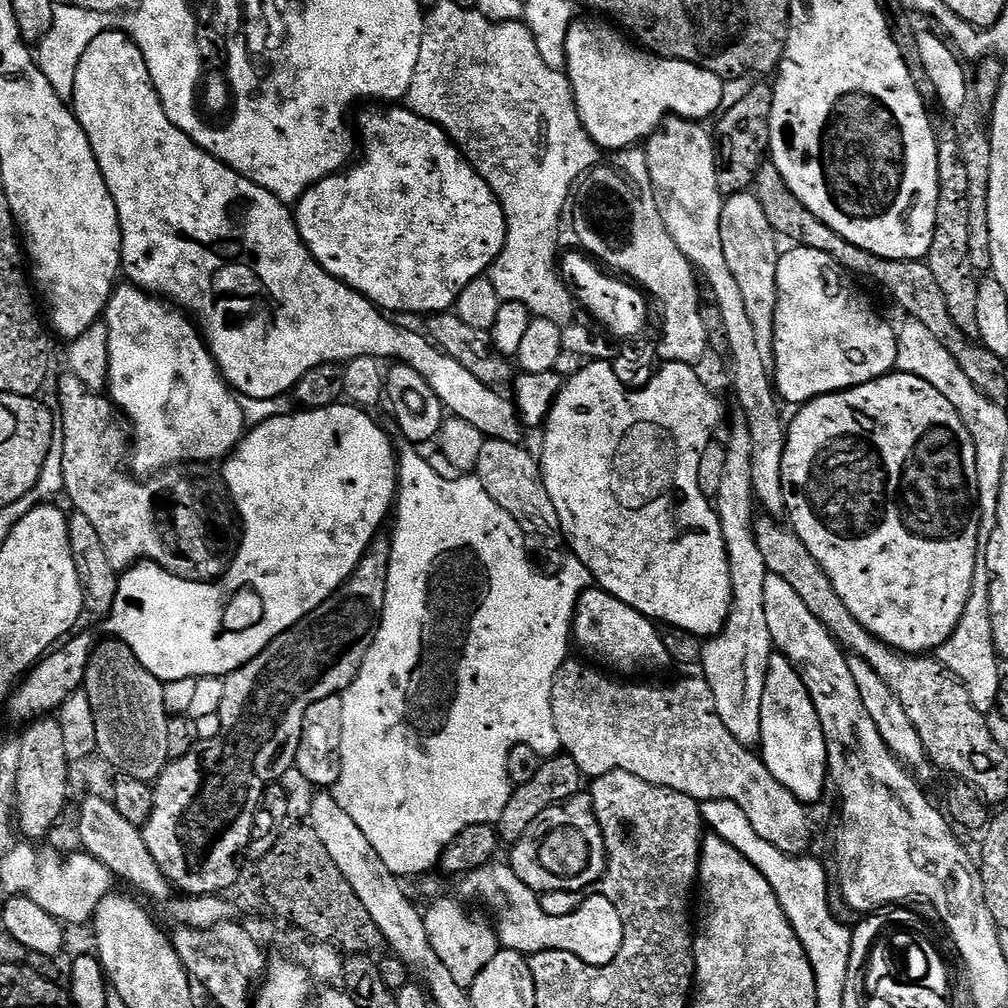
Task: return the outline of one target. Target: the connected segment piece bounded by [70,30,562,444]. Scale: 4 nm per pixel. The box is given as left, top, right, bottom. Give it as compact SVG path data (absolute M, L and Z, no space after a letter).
M109 30L98 34L98 38L94 38L94 42L90 42L90 46L86 50L86 54L82 54L82 58L78 62L78 70L74 74L74 90L72 91L70 107L76 113L76 121L82 126L82 130L94 150L94 158L102 170L102 178L106 182L106 186L114 198L114 206L118 210L118 218L120 219L120 262L127 283L135 284L137 288L143 288L145 292L155 294L165 301L174 302L175 307L183 310L185 313L191 314L208 345L208 349L212 351L212 356L216 360L221 374L224 375L224 379L228 381L229 385L241 397L272 399L275 396L283 396L291 393L299 382L299 379L308 370L312 370L316 366L322 366L323 363L339 364L353 360L354 358L374 356L384 362L397 360L399 363L408 364L414 370L418 370L418 374L422 374L422 378L426 378L430 390L434 390L434 394L438 394L441 404L444 405L445 409L451 415L462 418L462 422L470 422L470 426L474 426L474 430L478 430L489 440L501 440L502 442L510 442L511 444L520 444L522 440L520 438L520 420L526 427L537 427L536 429L539 429L547 421L552 404L558 398L562 387L562 376L559 376L559 371L553 370L543 372L542 374L520 372L515 377L516 408L520 411L519 416L516 413L515 406L506 397L499 396L496 393L499 391L493 385L483 384L481 380L474 378L474 374L470 374L470 370L466 370L466 366L462 366L462 362L458 362L454 358L447 356L444 352L441 352L428 339L427 335L420 333L419 336L412 328L399 328L392 321L395 319L385 315L375 304L369 302L361 292L356 292L353 288L349 288L347 284L332 277L315 260L310 254L310 250L300 240L300 231L296 225L296 217L289 205L281 202L274 194L270 194L270 190L262 190L262 186L250 182L250 178L238 174L231 166L224 164L218 158L211 156L206 150L199 148L185 132L178 130L178 126L174 126L174 122L170 122L170 118L160 101L158 90L150 78L150 70L146 66L146 58L142 54L140 47L132 41L132 37L127 32L123 30Z

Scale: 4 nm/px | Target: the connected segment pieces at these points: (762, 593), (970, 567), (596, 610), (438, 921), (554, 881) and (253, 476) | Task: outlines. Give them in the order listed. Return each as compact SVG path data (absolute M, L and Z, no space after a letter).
M736 414L732 420L732 437L726 440L724 444L726 450L726 467L722 473L722 486L718 486L718 494L714 498L714 507L717 514L720 515L720 525L722 526L722 538L726 542L726 554L730 562L730 586L732 587L732 605L728 611L728 620L724 624L724 629L721 630L717 636L705 639L702 644L702 651L700 654L700 664L704 672L702 672L703 679L708 681L712 697L714 698L714 706L718 710L718 718L722 718L722 726L726 726L726 730L730 730L730 734L734 734L734 738L738 738L738 742L742 746L756 750L759 749L760 739L762 738L762 694L766 686L766 670L770 658L774 654L774 645L770 638L770 626L766 626L766 578L770 575L768 567L766 566L766 558L762 558L762 550L758 550L758 542L756 541L756 529L754 527L754 515L752 511L757 511L758 505L752 495L752 479L750 478L750 458L754 454L754 442L750 442L750 426L748 420L742 414Z
M895 370L889 372L887 376L880 376L877 380L859 384L856 388L847 388L844 392L832 392L829 396L819 396L817 400L809 400L797 412L800 413L793 420L790 420L790 423L787 425L784 437L784 453L782 454L782 490L786 498L787 519L792 519L790 521L792 531L796 533L797 538L806 546L806 550L810 550L810 554L814 554L814 558L822 566L824 573L830 578L838 598L842 598L842 602L846 602L846 610L850 610L850 614L854 614L857 622L862 626L866 626L866 630L870 630L870 634L874 634L881 642L889 644L898 652L907 652L909 654L935 653L954 634L958 622L968 612L967 599L970 598L971 586L975 580L976 556L982 552L980 503L978 502L978 490L982 487L982 481L978 478L978 470L974 462L974 442L970 438L966 426L960 421L960 415L950 406L950 402L946 402L946 398L942 394L938 394L938 390L934 390L934 386L930 386L928 382L914 374L906 374L905 372L897 372Z
M599 586L585 590L576 603L572 635L575 647L577 644L589 656L587 659L593 665L603 666L605 669L613 668L608 670L616 674L636 672L639 668L660 668L669 663L668 651L664 649L660 637L660 628L647 616L626 606L626 602L614 598Z
M459 899L456 900L434 901L428 912L426 908L423 918L426 934L430 937L430 946L434 946L434 954L442 958L442 963L446 965L446 970L450 970L454 982L468 990L471 989L474 978L482 974L484 967L490 963L490 958L494 958L494 954L501 951L501 947L495 927L487 919L484 921L471 916L463 908L465 905Z
M588 794L571 796L567 802L547 808L534 822L530 822L530 830L522 834L518 843L511 845L512 860L510 867L530 890L538 894L554 891L584 892L588 887L599 885L608 866L608 854L604 848L604 840L596 811L592 808L592 800Z
M339 402L332 404L328 408L293 411L289 416L272 417L268 421L253 427L251 431L245 435L244 439L240 441L240 445L236 447L236 451L231 456L227 457L222 464L222 476L232 476L232 488L234 494L240 499L240 509L244 511L244 520L248 520L248 540L244 543L244 552L240 552L240 560L236 560L236 568L232 568L232 576L228 576L228 584L224 584L224 592L220 592L220 588L196 588L196 584L180 584L180 580L175 580L172 576L164 576L162 566L156 562L141 562L135 564L133 568L128 569L127 572L120 576L120 586L118 594L114 598L114 606L108 611L106 619L103 621L104 628L109 637L114 640L121 640L126 646L130 646L130 650L134 650L134 658L138 658L138 662L142 662L142 666L146 666L146 670L150 670L150 674L154 674L154 678L158 678L164 684L173 684L179 680L196 680L201 676L229 676L234 670L238 670L246 662L250 662L258 654L262 654L262 650L266 650L266 646L270 646L270 642L274 642L274 638L278 638L286 630L290 630L302 618L306 618L315 608L322 606L322 602L326 602L333 596L337 590L342 587L346 580L352 576L352 572L358 566L358 562L362 558L362 554L370 546L370 542L377 539L380 527L384 524L384 519L390 516L396 502L396 493L398 491L398 452L397 449L392 449L392 444L388 441L388 436L371 420L369 413L365 409L351 403Z

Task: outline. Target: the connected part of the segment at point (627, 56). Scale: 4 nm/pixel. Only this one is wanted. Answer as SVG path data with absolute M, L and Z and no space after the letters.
M576 18L569 26L565 42L566 75L572 83L572 97L582 126L600 149L623 152L625 148L639 145L647 141L669 116L704 122L707 121L707 116L715 117L719 113L725 83L721 76L710 74L710 70L702 70L690 62L678 62L655 56L652 52L637 46L611 23L600 18L592 19L596 20Z

